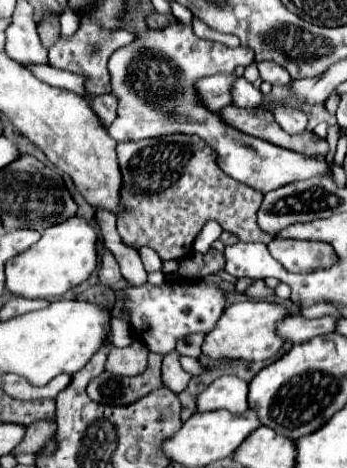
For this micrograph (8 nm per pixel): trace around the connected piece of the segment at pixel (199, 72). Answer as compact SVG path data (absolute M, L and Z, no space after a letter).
M174 24L166 30L148 30L140 34L140 40L116 50L110 56L108 70L112 76L112 94L118 96L118 118L108 128L108 134L116 142L142 140L162 134L198 134L208 146L218 152L220 168L238 182L266 194L280 186L308 180L316 176L330 176L330 164L322 154L300 154L288 148L280 148L266 140L242 134L232 126L226 126L216 112L202 108L196 100L194 82L212 74L230 74L236 66L248 66L254 60L254 52L242 46L228 48L218 42L202 40L192 34L192 26Z

